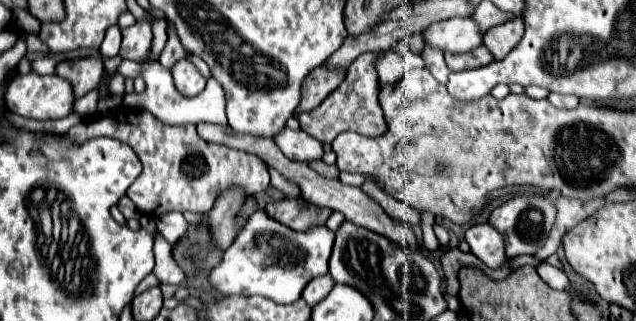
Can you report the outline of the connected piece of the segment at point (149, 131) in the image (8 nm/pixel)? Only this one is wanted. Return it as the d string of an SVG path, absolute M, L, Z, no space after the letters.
M120 108L114 110L112 116L94 116L70 128L68 136L76 142L84 142L94 136L110 136L132 146L142 160L143 170L128 188L128 198L142 214L150 216L160 216L170 210L206 214L210 212L216 196L232 184L244 186L248 194L258 194L270 184L268 164L262 158L224 144L206 142L198 136L194 124L164 126L160 120L152 118L152 114L136 114Z

